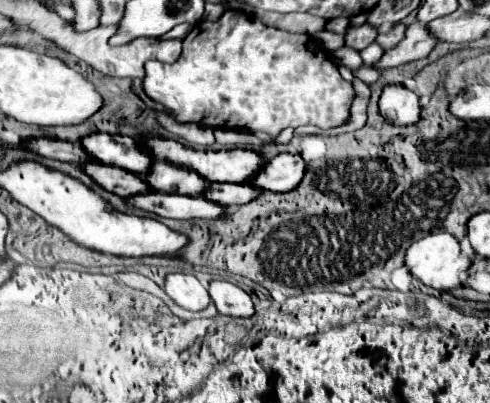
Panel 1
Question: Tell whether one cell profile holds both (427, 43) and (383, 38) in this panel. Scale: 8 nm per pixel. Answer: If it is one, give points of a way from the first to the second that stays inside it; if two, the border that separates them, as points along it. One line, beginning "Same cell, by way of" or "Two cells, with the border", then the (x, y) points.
Two cells, with the border (385, 50), (393, 49), (404, 39), (407, 26)

